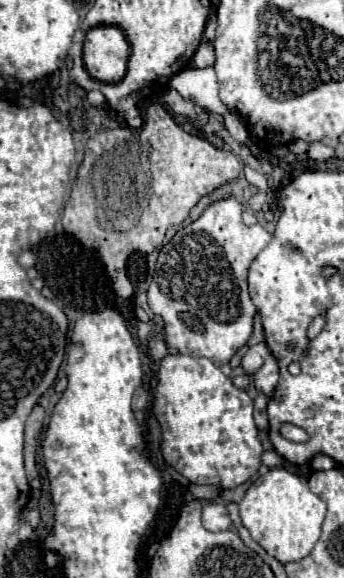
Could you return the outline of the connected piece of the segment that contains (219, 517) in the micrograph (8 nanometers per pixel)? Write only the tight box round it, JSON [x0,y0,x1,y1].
[203,503,231,531]

